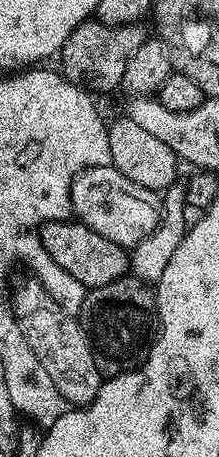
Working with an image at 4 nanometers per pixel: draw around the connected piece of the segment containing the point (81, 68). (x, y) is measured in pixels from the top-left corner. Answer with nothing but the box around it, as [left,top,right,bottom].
[60,17,148,93]

